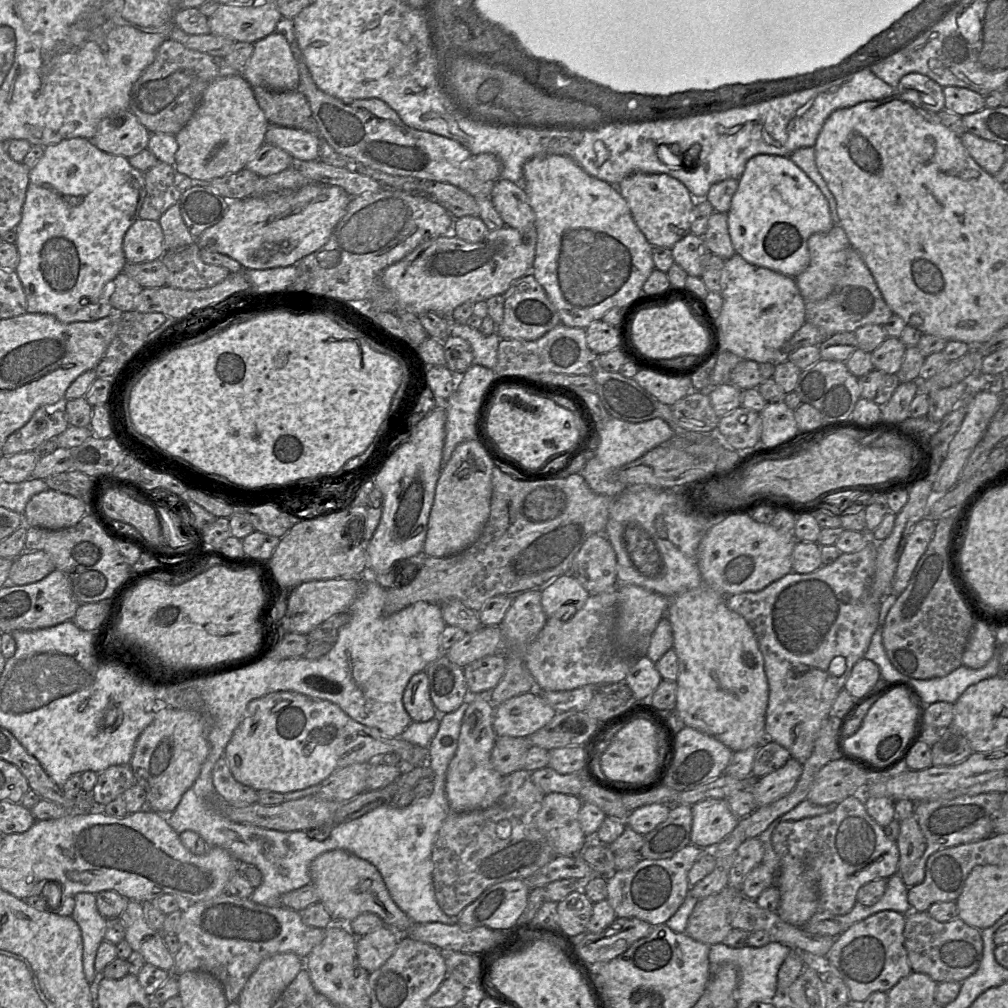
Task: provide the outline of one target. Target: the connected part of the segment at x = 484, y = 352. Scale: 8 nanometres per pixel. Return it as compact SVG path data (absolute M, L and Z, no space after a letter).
M450 320L450 335L468 341L473 351L473 364L494 369L497 363L497 350L502 338L497 332L491 335L482 334L479 329Z

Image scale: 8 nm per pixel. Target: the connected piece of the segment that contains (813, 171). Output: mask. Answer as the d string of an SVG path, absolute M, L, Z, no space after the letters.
M814 147L799 148L792 152L789 158L818 186L828 202L833 224L840 226L835 198L816 166Z

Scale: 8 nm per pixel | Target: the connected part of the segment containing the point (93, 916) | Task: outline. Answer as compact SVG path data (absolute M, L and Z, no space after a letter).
M81 892L74 896L75 906L71 917L78 924L83 941L83 971L87 982L91 985L95 979L95 957L106 928L106 918L96 906L93 893Z

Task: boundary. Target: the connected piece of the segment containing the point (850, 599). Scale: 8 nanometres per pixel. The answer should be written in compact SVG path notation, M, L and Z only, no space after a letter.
M868 537L867 543L861 550L855 553L842 553L834 563L830 565L822 565L814 572L798 574L791 571L789 574L771 583L761 591L745 592L726 596L726 603L728 607L742 616L752 628L764 658L764 668L769 684L769 699L766 710L765 724L768 739L787 749L790 752L791 757L798 760L801 764L811 756L818 732L823 726L824 720L830 716L832 705L838 693L844 688L853 666L860 659L864 658L871 642L871 638L878 628L881 604L863 603L860 599L875 571L878 543L879 542L875 542Z

